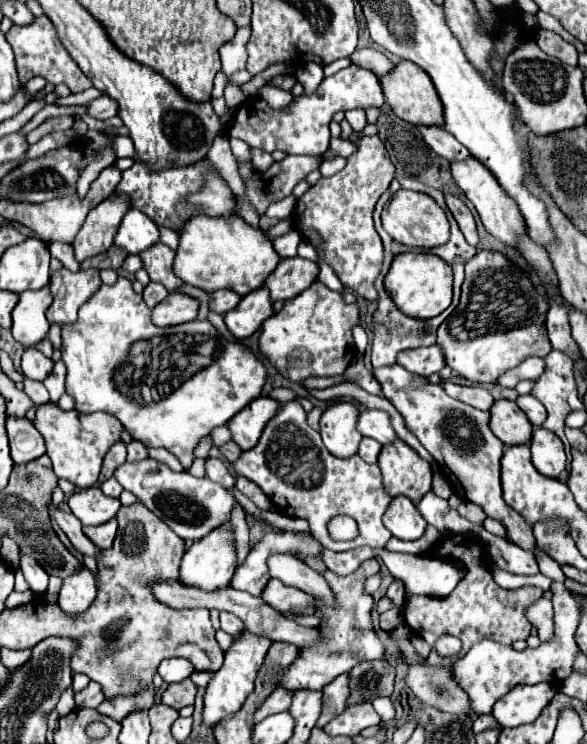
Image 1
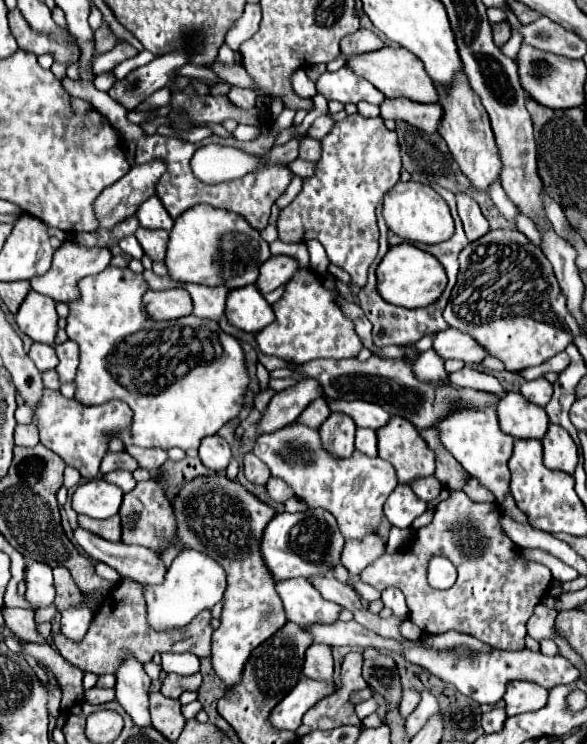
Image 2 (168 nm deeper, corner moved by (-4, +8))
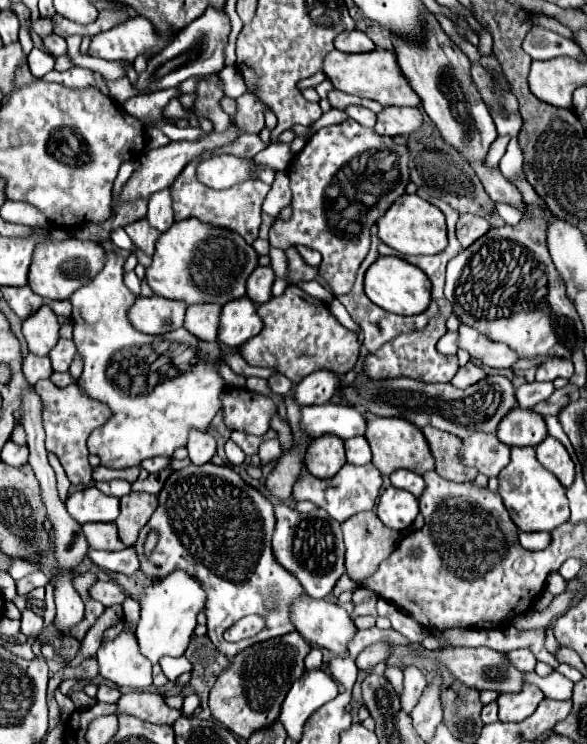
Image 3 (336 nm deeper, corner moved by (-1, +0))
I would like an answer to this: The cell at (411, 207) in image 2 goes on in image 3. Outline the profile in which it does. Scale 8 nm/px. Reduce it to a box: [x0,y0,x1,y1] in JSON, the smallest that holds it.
[377,195,447,255]

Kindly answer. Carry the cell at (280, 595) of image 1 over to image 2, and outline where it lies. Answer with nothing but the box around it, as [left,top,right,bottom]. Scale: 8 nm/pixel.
[276,577,342,627]

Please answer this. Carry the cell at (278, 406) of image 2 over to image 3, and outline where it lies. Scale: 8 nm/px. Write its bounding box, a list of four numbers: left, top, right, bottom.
[293,369,339,405]

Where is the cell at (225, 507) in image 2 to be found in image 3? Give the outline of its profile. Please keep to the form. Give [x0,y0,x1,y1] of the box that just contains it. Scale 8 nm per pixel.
[135,463,307,659]

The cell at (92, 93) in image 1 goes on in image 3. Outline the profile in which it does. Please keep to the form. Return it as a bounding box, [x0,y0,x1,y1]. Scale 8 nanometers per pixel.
[219,65,247,99]

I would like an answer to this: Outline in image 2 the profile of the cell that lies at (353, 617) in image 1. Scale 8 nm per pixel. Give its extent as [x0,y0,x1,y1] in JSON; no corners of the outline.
[341,533,384,575]

